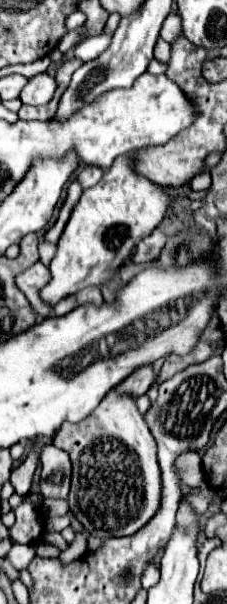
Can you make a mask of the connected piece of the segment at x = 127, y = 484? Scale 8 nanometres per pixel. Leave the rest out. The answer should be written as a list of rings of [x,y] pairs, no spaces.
[[[115,388],[109,390],[99,408],[95,408],[85,420],[81,420],[79,424],[63,424],[53,438],[53,444],[71,454],[73,474],[71,474],[69,508],[89,534],[97,538],[131,536],[139,528],[143,528],[159,510],[161,482],[159,482],[157,446],[149,432],[147,422],[137,410],[133,396],[115,392]]]

